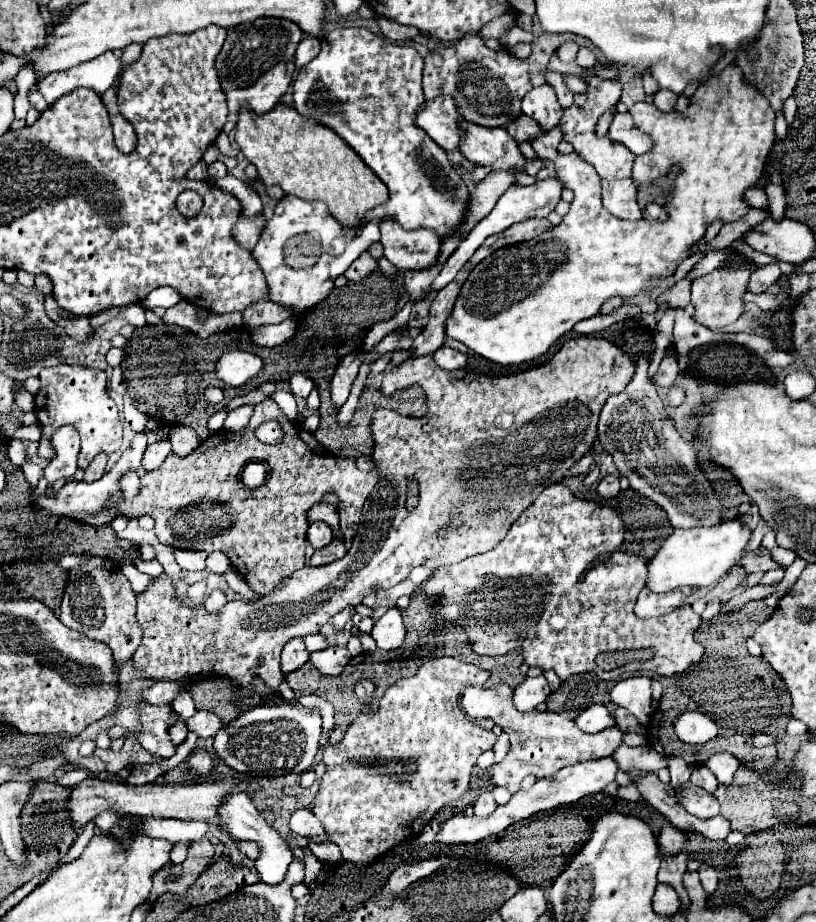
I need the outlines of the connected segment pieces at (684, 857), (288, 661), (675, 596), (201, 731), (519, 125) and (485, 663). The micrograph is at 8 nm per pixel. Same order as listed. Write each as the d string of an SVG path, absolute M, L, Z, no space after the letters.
M681 852L679 856L673 858L673 862L663 862L663 864L661 864L661 870L659 870L657 880L671 884L671 886L677 890L679 896L687 894L687 892L683 890L683 884L681 884L681 876L683 876L683 872L687 870L687 864L689 864L689 852Z
M293 638L291 642L285 644L285 648L281 652L281 670L283 670L283 674L289 674L289 672L301 668L307 660L309 660L309 652L307 652L303 640Z
M689 586L678 588L673 592L665 592L665 594L655 594L655 592L643 588L637 598L637 604L635 604L635 614L639 618L665 616L671 610L675 610L677 606L685 604L691 594L692 588Z
M197 712L197 714L187 722L187 726L189 726L189 730L193 730L199 738L213 738L223 724L221 724L219 716L211 714L211 712Z
M521 114L517 120L511 120L505 128L517 142L531 142L531 136L543 132L539 130L539 124L533 118L527 118L525 114Z
M513 650L505 656L480 656L474 652L470 652L463 659L465 662L475 664L490 672L490 679L486 683L485 688L497 686L497 682L505 682L507 686L515 688L519 682L525 680L523 674L519 674L519 666L523 664L521 652Z

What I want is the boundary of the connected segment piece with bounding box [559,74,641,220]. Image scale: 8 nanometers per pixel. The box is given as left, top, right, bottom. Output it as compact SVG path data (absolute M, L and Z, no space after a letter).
M583 74L583 78L589 82L589 92L575 94L573 106L565 110L565 114L559 122L561 132L563 132L563 140L567 140L575 148L577 156L581 156L585 162L589 162L597 170L597 174L601 178L601 186L603 186L603 206L619 218L639 220L641 208L635 200L637 192L631 184L631 168L633 168L635 154L631 154L623 144L611 142L607 136L605 138L595 136L595 124L597 124L599 116L605 110L609 110L613 104L619 102L621 84L615 80L601 80L601 78L597 80L597 76L589 76L589 74Z

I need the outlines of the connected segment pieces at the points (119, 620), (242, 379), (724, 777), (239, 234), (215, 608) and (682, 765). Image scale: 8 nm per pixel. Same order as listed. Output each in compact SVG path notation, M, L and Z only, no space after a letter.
M89 558L69 570L63 602L59 608L59 620L91 640L105 642L115 654L117 668L133 656L141 642L141 628L135 624L135 592L131 582L121 568L109 570L103 558Z
M227 352L215 364L215 373L224 383L240 387L255 378L263 368L263 360L251 352Z
M717 754L717 756L711 756L705 766L717 776L719 784L725 784L725 786L731 786L731 780L739 768L739 760L731 754Z
M257 214L257 216L241 216L239 224L235 224L235 228L233 228L235 240L241 242L243 248L247 246L247 250L253 250L263 226L265 226L265 218L261 218L261 214Z
M215 590L215 592L205 600L205 608L207 608L207 612L219 612L223 604L227 604L227 600L225 600L225 594L219 592L219 590Z
M669 758L669 770L671 770L671 782L675 782L677 786L681 786L681 782L685 784L691 776L691 766L681 758Z

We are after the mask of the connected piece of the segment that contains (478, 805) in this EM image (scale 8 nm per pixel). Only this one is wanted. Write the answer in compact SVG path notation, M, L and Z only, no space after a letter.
M483 792L475 802L473 802L473 810L477 816L489 816L493 810L497 808L497 802L493 798L491 792Z

